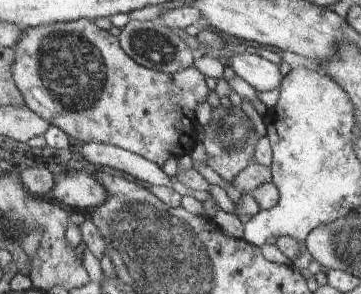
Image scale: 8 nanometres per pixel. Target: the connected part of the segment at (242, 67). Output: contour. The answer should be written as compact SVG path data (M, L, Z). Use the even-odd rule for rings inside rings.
M243 52L232 55L226 66L231 67L235 75L249 83L256 92L275 89L282 79L278 65L258 54Z

